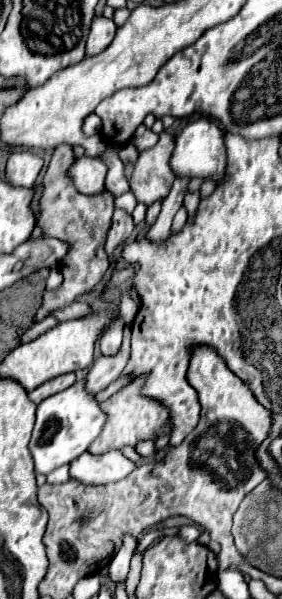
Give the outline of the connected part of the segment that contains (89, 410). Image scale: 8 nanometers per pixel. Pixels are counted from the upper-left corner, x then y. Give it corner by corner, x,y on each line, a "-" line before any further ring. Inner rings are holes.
79,380
71,388
43,400
37,408
37,422
33,438
29,442
35,472
49,474
55,468
79,458
89,448
89,444
99,436
105,422
107,414
99,408
99,400
95,398
95,394
87,392
85,380

